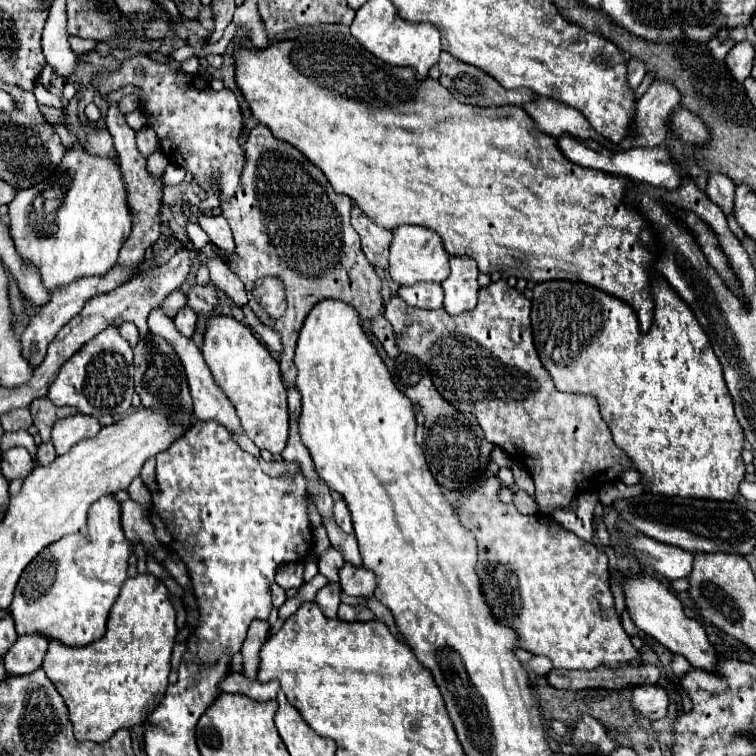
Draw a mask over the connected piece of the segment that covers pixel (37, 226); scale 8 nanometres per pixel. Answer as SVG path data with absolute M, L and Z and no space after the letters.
M77 139L67 147L61 165L51 173L51 177L29 189L17 191L15 199L9 203L9 217L9 229L17 251L37 265L47 291L53 291L59 285L69 285L81 277L103 275L117 261L119 247L131 233L131 213L127 207L125 183L121 179L121 165L117 159L101 159L89 155L85 141Z

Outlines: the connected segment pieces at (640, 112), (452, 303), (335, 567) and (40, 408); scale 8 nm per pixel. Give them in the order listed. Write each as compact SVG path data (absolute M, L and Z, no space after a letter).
M653 81L647 93L637 101L637 113L635 113L635 139L625 139L621 145L605 143L609 149L631 149L637 145L659 145L665 141L667 131L667 119L669 115L679 107L681 95L673 83L665 81Z
M451 257L451 275L441 283L445 291L445 311L459 315L477 305L477 265L469 257Z
M329 547L329 549L319 557L319 573L325 575L329 581L339 581L341 563L343 563L343 555L341 555L335 547Z
M49 397L35 399L31 403L29 411L33 415L33 423L39 429L39 437L43 441L51 439L51 427L53 427L53 423L57 419L63 419L63 417L69 417L69 415L77 413L77 409L73 409L73 407L57 407L57 405L53 405Z

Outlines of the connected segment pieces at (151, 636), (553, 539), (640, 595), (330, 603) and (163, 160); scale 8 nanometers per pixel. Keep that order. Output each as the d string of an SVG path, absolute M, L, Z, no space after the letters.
M151 573L129 577L123 583L121 593L109 613L107 633L101 637L101 641L85 647L65 647L59 641L49 641L49 649L43 659L43 671L61 693L69 709L69 719L73 723L73 733L77 741L103 743L115 731L131 729L143 723L145 717L163 699L163 691L167 689L167 677L172 669L171 656L177 635L175 609L167 595L167 587Z
M489 477L479 491L465 497L457 509L461 523L477 537L477 573L495 617L519 633L521 649L549 657L557 669L595 669L599 665L619 667L629 661L639 667L641 655L635 651L621 625L609 589L609 563L605 551L593 543L585 543L549 515L523 515L515 505L505 505L499 499L501 487L503 483L497 477Z
M637 575L633 579L623 577L623 585L625 585L625 605L631 613L633 623L639 629L643 629L647 635L665 645L671 653L683 655L693 669L707 669L711 673L719 669L719 653L715 645L709 641L705 625L699 623L697 619L689 619L683 613L681 601L675 595L671 595L665 585L661 585L657 579L649 575L645 577Z
M329 583L323 589L319 589L319 593L315 595L313 601L321 607L325 617L333 619L333 617L337 617L337 609L339 609L339 603L341 603L339 595L341 595L341 587L337 583Z
M153 153L151 157L149 157L149 161L147 161L147 169L149 171L153 171L153 173L161 173L165 167L169 165L169 161L167 161L167 157L163 155L163 153Z

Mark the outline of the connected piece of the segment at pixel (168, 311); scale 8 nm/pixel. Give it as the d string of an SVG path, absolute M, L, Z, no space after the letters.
M177 289L177 291L171 291L171 293L163 299L161 309L163 309L163 313L165 313L167 317L173 317L173 315L177 315L177 311L179 311L183 305L187 305L187 297L185 297L185 293L183 293L181 289Z

